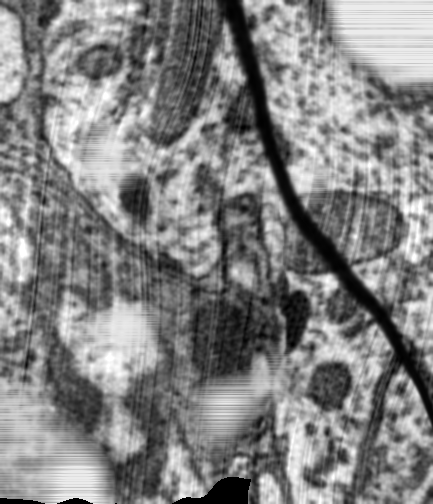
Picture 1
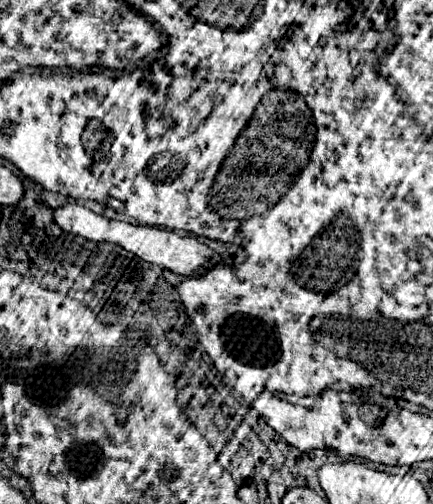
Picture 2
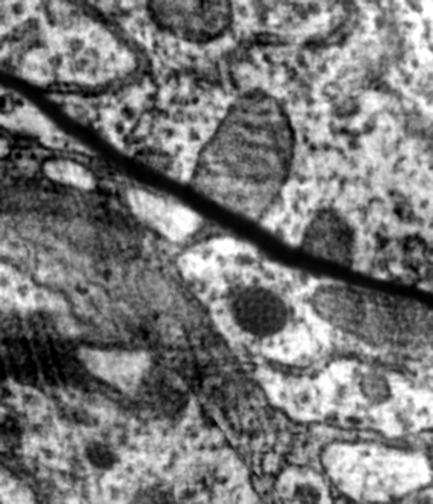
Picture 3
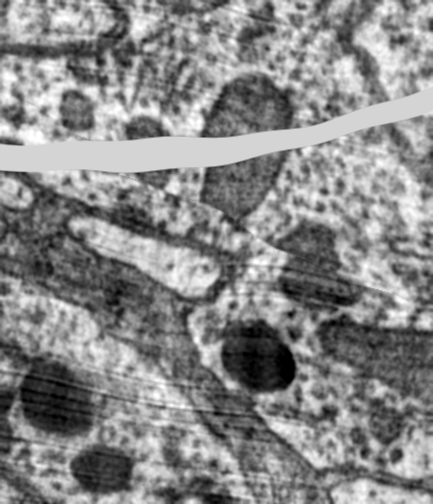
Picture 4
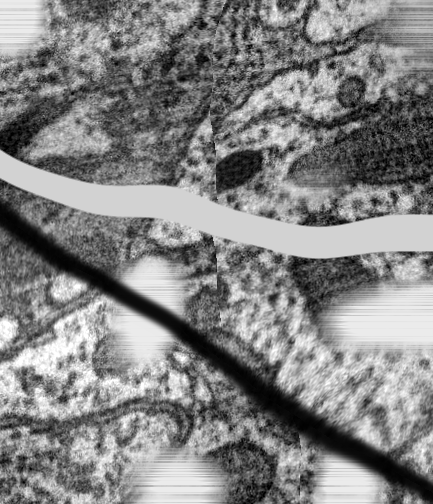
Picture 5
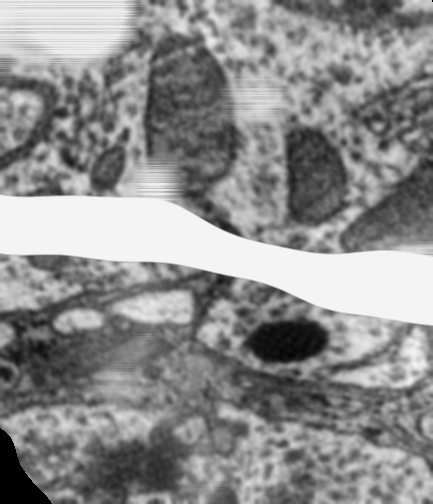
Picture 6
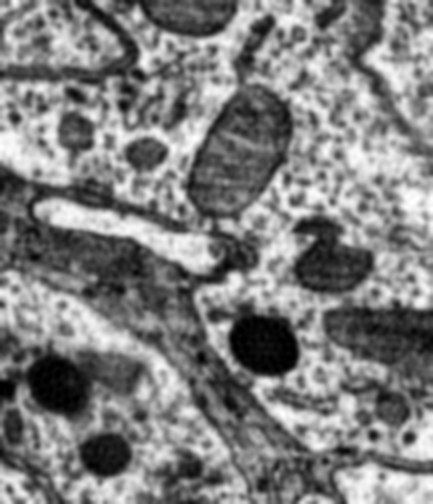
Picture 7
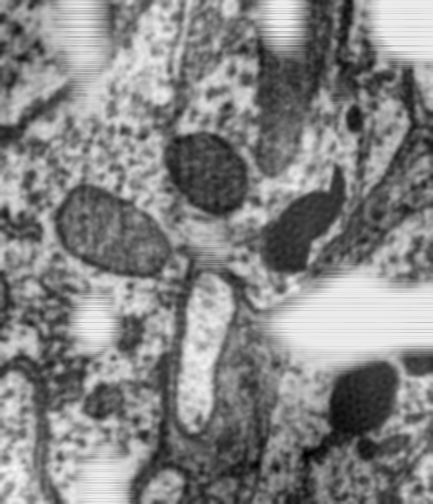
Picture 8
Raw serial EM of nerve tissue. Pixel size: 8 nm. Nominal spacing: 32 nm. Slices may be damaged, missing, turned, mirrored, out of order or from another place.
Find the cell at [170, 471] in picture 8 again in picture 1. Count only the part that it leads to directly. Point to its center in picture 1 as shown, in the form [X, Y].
[271, 497]

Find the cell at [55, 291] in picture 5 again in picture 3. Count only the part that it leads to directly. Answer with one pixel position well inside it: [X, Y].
[64, 172]

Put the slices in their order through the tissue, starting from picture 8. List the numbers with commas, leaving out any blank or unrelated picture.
8, 4, 7, 2, 6, 3, 5, 1

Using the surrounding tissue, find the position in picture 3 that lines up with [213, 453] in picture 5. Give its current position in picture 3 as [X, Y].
[172, 31]

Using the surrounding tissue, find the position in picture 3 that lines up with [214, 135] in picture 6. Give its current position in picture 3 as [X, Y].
[255, 195]

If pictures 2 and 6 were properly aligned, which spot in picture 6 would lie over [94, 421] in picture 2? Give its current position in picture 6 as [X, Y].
[211, 468]

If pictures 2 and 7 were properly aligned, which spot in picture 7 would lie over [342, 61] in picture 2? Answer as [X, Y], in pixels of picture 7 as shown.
[321, 55]

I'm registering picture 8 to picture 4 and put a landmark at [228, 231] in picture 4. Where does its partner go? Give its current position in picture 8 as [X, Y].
[169, 268]

